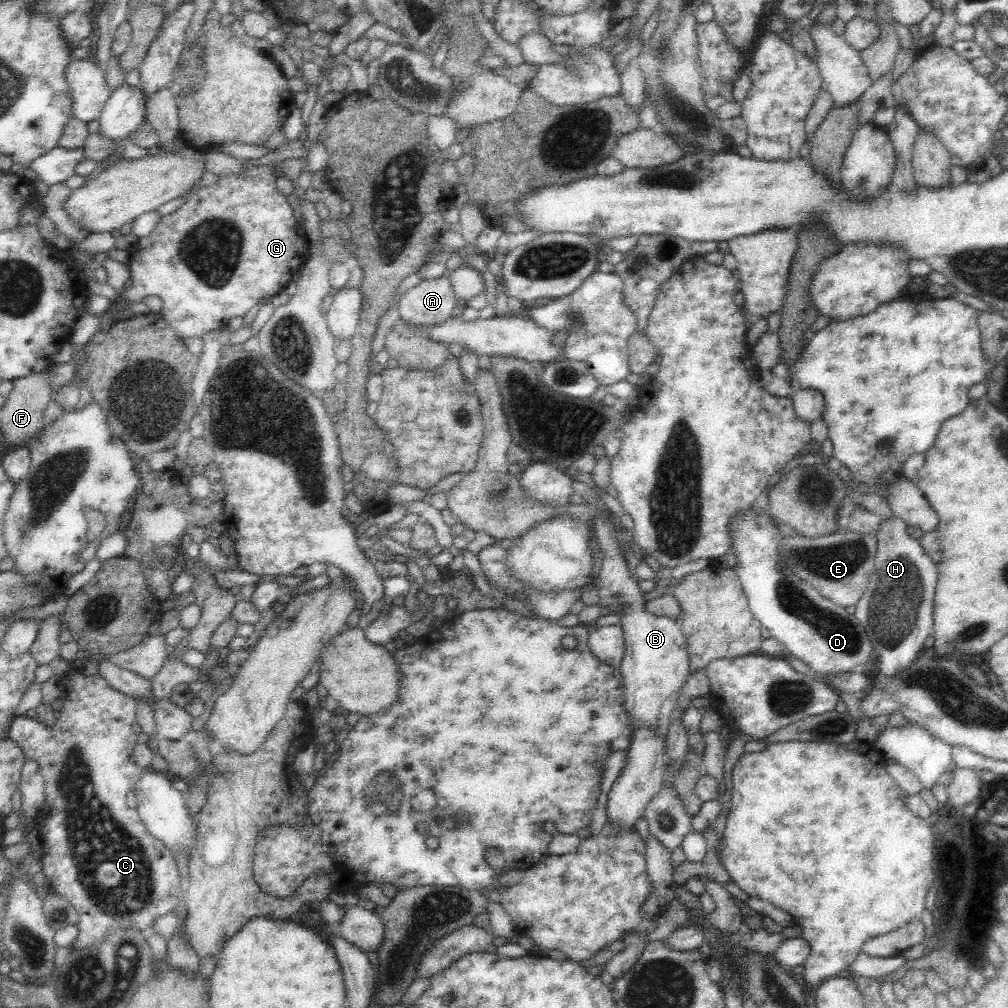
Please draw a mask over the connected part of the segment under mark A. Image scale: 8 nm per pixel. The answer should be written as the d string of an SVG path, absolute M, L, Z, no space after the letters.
M450 277L421 280L399 300L401 319L413 324L440 324L448 320L457 306Z

